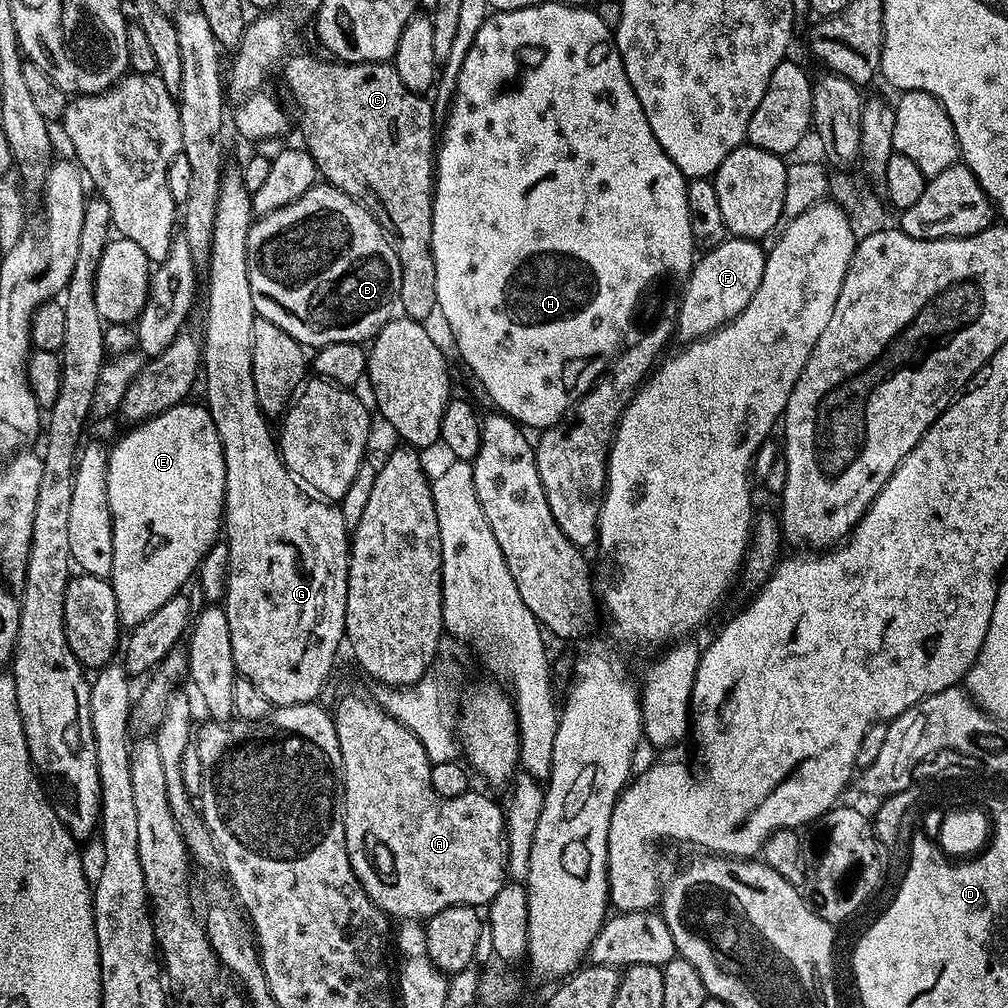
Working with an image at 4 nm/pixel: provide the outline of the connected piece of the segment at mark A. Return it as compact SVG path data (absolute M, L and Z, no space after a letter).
M348 692L334 707L336 733L338 734L338 750L342 750L342 770L344 771L344 833L346 834L346 854L350 858L350 866L358 878L358 882L366 890L366 894L377 906L383 910L384 915L395 918L397 921L427 921L428 917L438 914L438 910L446 910L446 906L455 904L470 904L473 906L486 906L502 890L506 883L506 812L488 796L480 792L469 790L463 792L458 798L442 798L432 788L430 774L431 762L428 760L426 750L418 738L402 722L395 720L390 713L377 704L371 695L363 696L360 692Z

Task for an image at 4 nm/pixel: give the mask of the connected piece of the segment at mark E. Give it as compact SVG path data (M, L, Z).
M192 403L175 404L170 410L129 427L132 429L113 448L107 449L106 498L108 499L108 509L112 515L112 574L110 583L114 590L114 598L118 602L118 618L121 625L128 630L138 622L150 618L150 614L154 614L154 610L158 610L158 606L170 602L170 598L181 595L185 585L197 575L202 558L222 536L224 495L226 494L226 462L222 454L222 442L218 438L214 418L208 413L207 407L203 403Z

